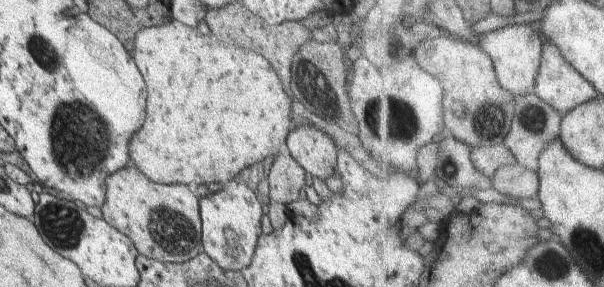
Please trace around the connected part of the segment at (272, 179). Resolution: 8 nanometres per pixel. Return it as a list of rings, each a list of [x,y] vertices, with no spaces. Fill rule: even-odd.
[[[281,152],[274,158],[268,174],[270,202],[287,205],[300,198],[300,192],[307,185],[307,172],[294,160],[294,157]]]

